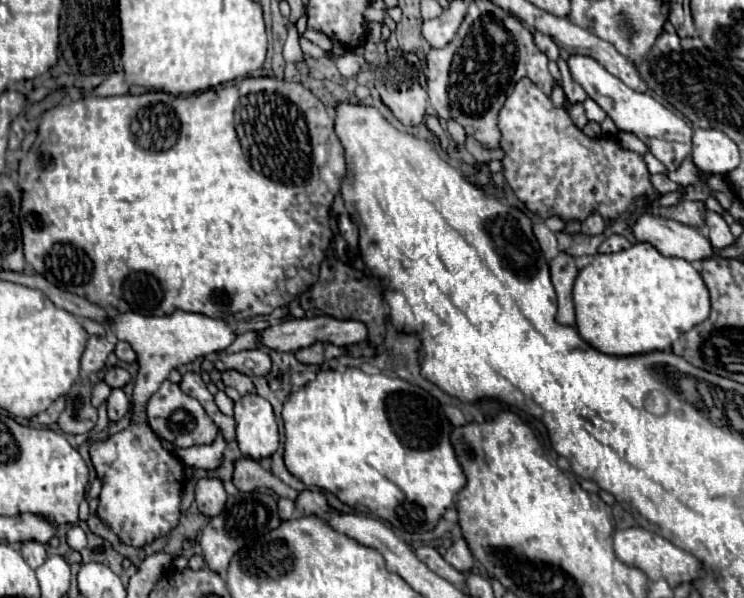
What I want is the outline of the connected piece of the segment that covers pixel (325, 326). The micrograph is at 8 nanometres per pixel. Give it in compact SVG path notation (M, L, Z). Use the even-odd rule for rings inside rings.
M317 316L317 318L301 318L301 320L291 318L285 322L277 322L277 324L273 324L261 332L261 344L271 348L271 350L281 350L281 352L295 352L295 350L313 346L317 340L329 342L335 346L361 344L361 342L369 340L369 330L359 320L337 320L333 316Z

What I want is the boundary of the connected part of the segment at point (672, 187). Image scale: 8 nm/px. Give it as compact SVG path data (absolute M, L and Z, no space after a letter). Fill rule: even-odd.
M653 174L651 176L651 184L653 188L659 192L659 194L669 194L669 192L675 192L679 186L675 182L671 182L667 178L667 174Z

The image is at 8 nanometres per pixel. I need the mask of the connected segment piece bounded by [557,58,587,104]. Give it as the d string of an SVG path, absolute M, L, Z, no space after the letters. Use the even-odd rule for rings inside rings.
M561 58L559 62L559 70L561 70L561 76L563 76L563 92L565 92L565 96L567 96L567 100L573 104L575 102L575 98L587 98L587 92L573 80L573 76L571 76L571 72L569 72L569 66L567 66L567 62Z

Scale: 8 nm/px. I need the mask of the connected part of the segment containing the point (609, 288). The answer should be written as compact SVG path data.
M637 242L629 250L617 254L593 256L575 280L573 300L579 336L609 356L637 356L669 350L683 332L689 332L689 328L701 324L709 316L709 292L695 266L683 258L667 258L647 242Z

